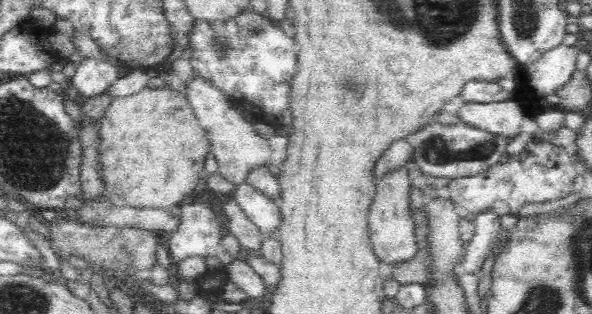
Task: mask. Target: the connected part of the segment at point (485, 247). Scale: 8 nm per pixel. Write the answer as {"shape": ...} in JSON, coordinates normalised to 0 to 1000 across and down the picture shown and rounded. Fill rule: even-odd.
{"shape":[[[818,669],[792,697],[792,717],[801,723],[802,748],[787,774],[785,809],[767,860],[772,879],[804,873],[816,847],[816,834],[826,822],[848,736],[843,694],[836,675]]]}

